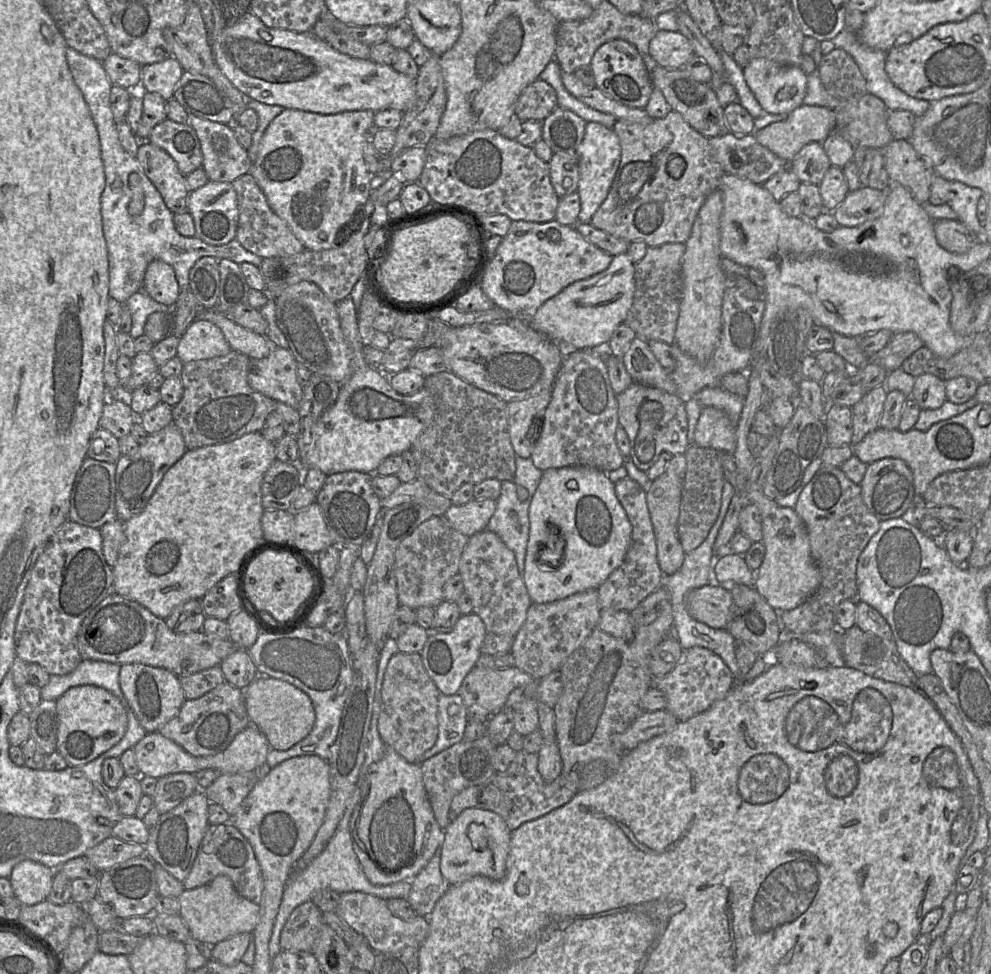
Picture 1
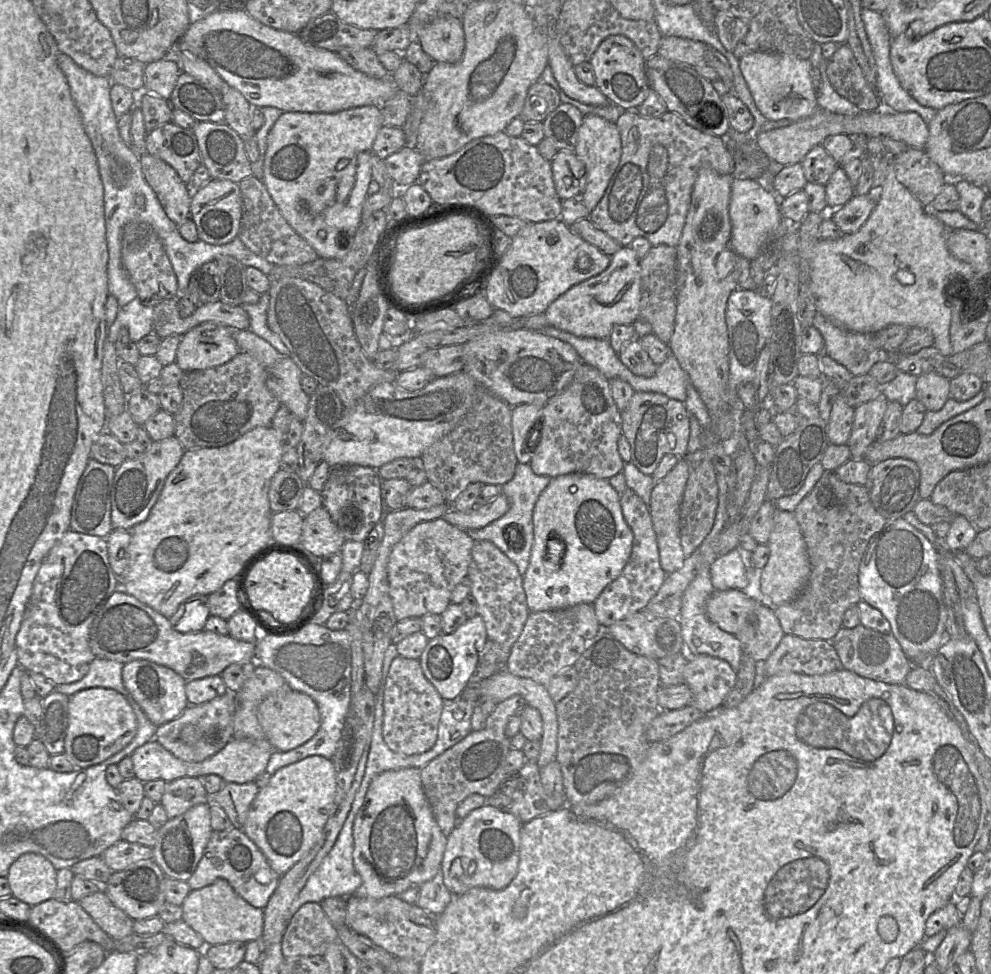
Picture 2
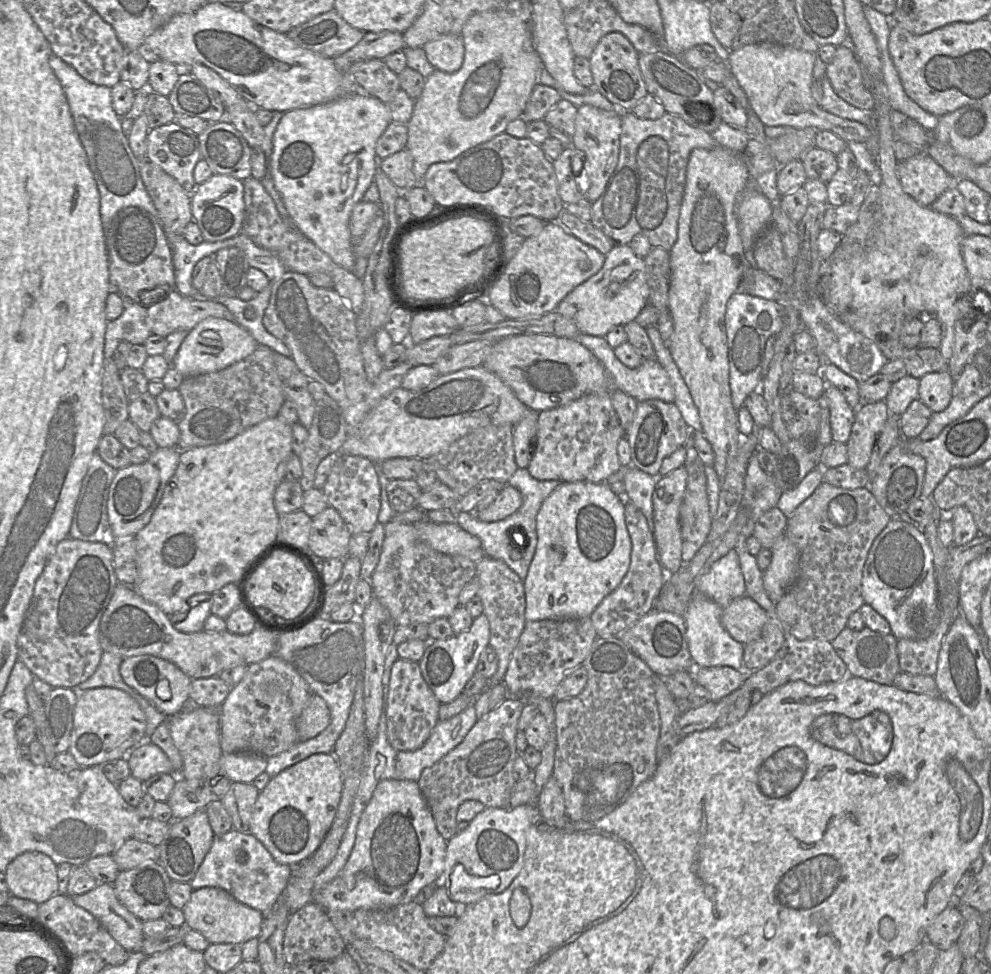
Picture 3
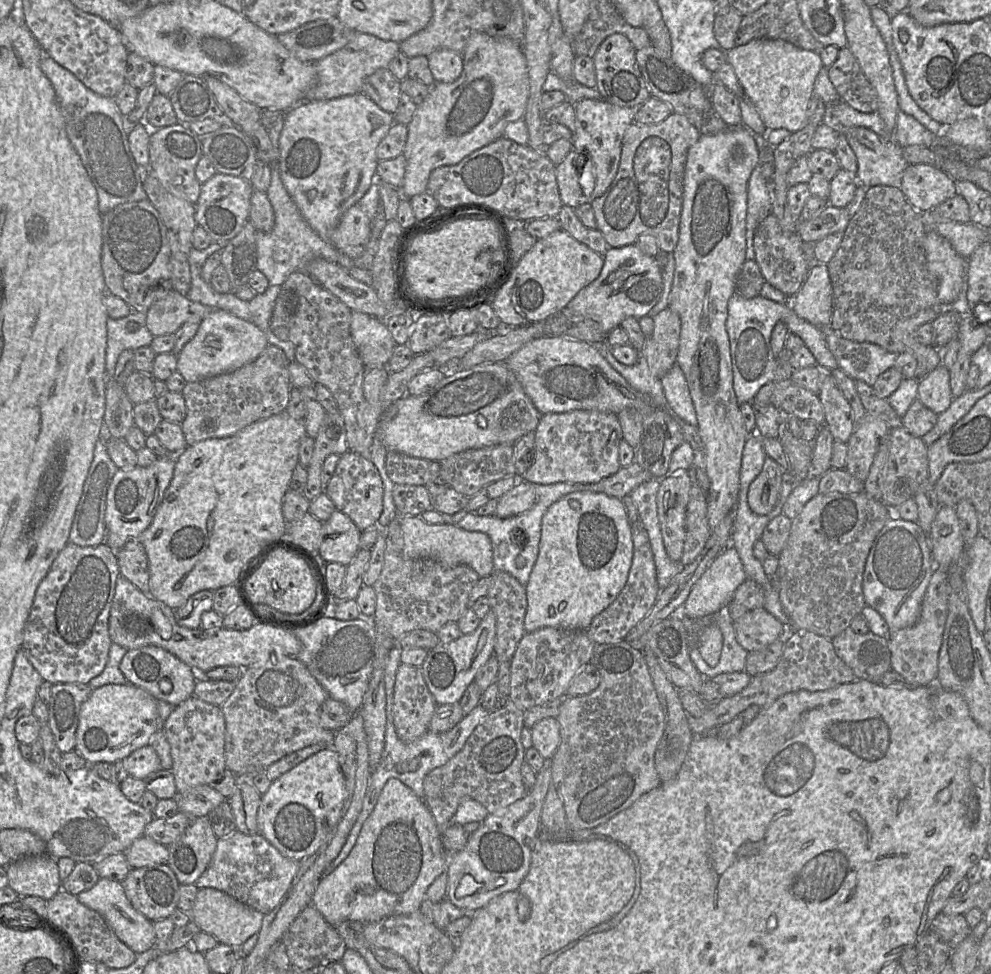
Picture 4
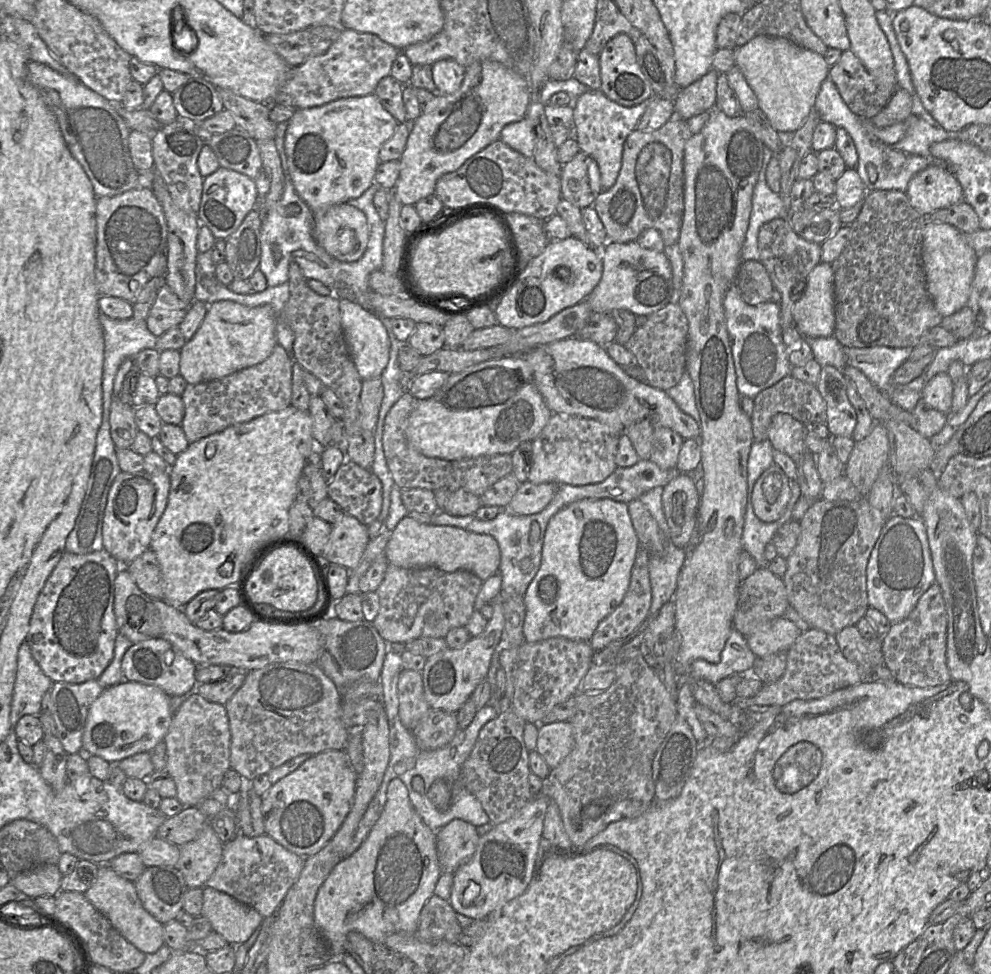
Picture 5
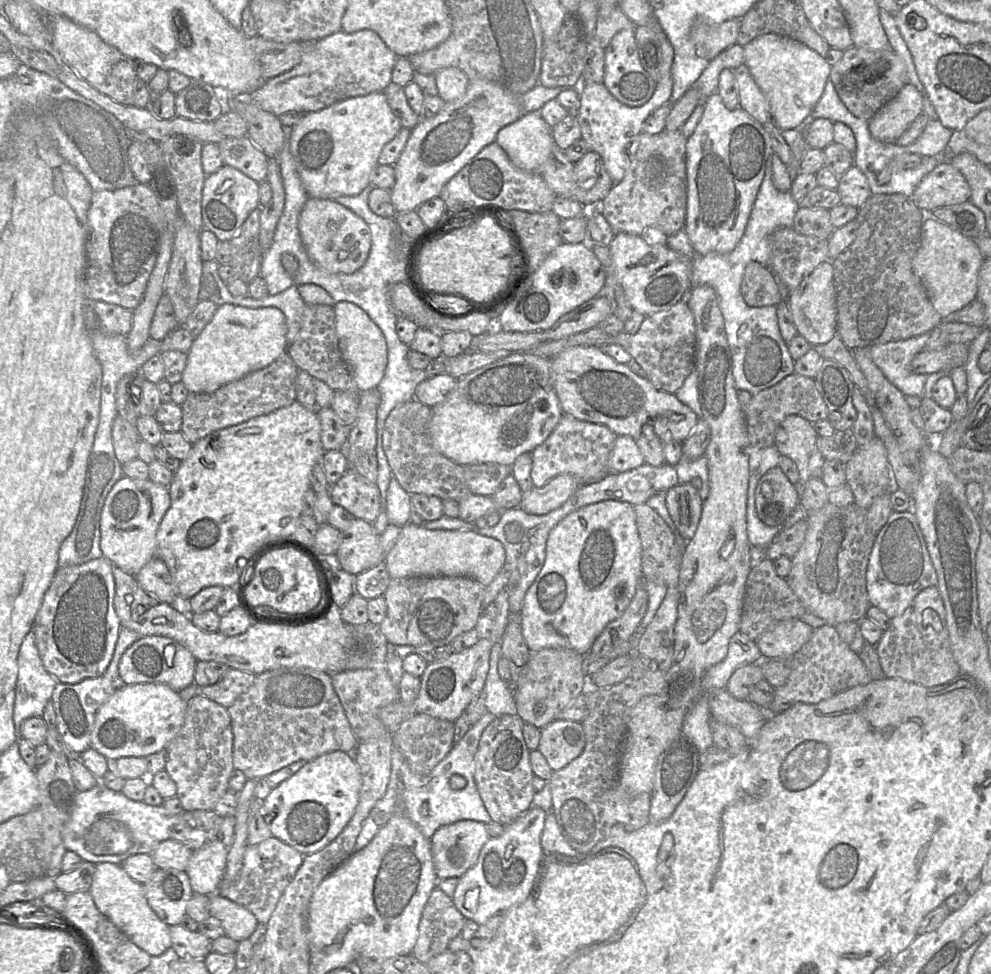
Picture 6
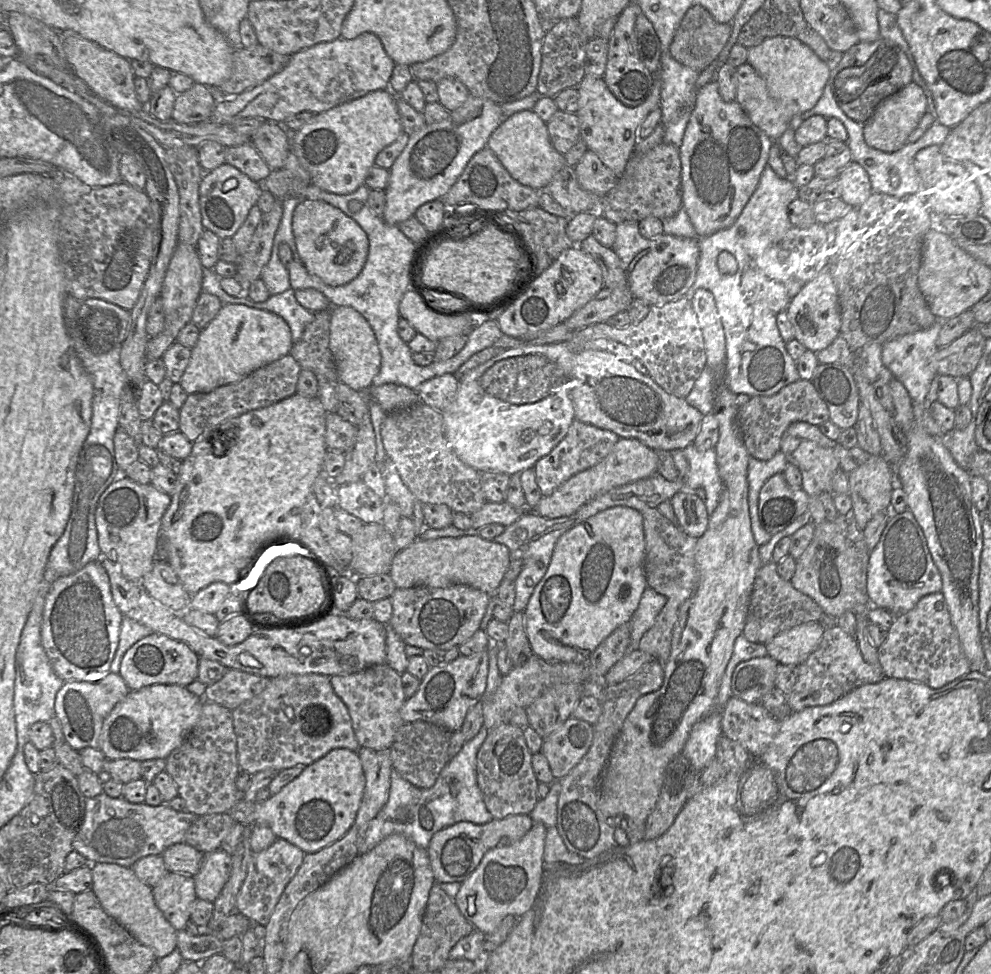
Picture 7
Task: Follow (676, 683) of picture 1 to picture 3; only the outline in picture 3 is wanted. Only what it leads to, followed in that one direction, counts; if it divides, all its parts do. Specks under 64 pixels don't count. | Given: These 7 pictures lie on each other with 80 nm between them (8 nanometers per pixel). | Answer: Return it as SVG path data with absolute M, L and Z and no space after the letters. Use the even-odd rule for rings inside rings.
M729 666L694 667L692 672L696 684L703 686L709 693L712 702L717 702L740 688L748 672L740 672Z

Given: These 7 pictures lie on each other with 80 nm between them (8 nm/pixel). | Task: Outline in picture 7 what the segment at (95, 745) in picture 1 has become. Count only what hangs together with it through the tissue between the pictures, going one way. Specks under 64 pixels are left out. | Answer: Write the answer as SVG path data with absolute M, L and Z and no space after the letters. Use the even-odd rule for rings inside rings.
M153 684L130 691L104 719L99 736L99 749L106 759L129 758L140 762L147 759L166 759L186 739L201 715L204 698L194 695L186 687L175 684Z

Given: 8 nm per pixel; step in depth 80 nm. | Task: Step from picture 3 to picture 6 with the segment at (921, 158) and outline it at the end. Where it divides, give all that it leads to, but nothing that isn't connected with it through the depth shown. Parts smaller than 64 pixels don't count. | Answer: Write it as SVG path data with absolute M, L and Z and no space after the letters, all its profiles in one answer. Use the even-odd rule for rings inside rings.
M940 160L917 185L912 195L915 205L926 214L970 200L971 190L962 175L949 161Z

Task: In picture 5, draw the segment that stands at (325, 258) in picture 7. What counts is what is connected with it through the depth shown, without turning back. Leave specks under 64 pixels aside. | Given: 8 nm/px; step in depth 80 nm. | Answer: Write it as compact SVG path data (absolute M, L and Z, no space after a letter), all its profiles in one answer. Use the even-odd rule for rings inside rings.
M348 203L332 205L314 214L314 238L337 260L355 262L368 247L367 217Z

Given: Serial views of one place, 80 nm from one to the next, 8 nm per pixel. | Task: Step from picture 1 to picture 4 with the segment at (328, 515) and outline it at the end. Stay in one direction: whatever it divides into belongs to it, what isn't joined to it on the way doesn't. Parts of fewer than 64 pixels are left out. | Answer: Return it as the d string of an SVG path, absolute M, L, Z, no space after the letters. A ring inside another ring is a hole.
M348 450L341 455L335 472L324 491L336 509L346 514L360 531L377 525L383 511L383 482L368 455Z

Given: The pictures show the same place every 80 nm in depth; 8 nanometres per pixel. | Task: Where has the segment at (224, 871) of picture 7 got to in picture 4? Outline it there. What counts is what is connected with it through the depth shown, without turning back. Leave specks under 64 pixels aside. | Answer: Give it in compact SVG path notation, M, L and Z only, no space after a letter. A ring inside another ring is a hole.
M208 816L193 819L184 833L167 845L167 865L180 884L194 884L207 869L217 847L218 838Z

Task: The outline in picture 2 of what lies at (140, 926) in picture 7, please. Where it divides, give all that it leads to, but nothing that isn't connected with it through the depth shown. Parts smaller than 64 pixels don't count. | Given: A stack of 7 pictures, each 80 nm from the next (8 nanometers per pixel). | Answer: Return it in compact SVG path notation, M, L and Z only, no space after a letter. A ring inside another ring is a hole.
M103 888L78 903L112 939L119 940L133 933L134 920L111 902Z

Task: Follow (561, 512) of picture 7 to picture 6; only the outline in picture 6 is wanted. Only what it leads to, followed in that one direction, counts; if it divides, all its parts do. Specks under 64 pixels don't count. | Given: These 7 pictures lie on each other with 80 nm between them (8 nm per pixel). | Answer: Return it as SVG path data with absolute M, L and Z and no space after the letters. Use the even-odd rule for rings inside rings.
M618 435L608 460L609 473L621 473L645 463L636 440L629 435ZM573 475L556 476L541 488L523 492L519 507L529 514L548 514L563 505L580 486Z

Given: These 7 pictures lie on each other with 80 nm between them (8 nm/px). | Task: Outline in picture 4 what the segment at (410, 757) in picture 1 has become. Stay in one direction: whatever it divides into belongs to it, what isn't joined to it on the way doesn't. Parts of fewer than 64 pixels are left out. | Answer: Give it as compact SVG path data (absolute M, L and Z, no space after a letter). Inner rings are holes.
M401 663L396 673L392 708L398 738L409 743L429 731L436 707L421 668Z

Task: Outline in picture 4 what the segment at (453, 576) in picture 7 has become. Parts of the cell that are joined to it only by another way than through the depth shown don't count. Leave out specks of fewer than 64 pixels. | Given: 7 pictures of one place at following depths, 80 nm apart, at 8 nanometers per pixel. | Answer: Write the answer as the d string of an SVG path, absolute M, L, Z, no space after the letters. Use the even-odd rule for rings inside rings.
M400 516L403 535L403 555L407 558L431 558L447 566L466 565L481 578L494 571L493 548L489 536L483 532L466 531L456 524L428 524L420 516Z

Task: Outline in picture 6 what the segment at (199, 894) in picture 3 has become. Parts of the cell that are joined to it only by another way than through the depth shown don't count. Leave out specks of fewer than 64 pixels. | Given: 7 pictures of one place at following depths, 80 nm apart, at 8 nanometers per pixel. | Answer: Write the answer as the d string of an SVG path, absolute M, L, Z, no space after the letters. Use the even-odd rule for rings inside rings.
M218 892L210 895L210 915L221 922L225 935L237 942L248 939L259 924L251 911Z

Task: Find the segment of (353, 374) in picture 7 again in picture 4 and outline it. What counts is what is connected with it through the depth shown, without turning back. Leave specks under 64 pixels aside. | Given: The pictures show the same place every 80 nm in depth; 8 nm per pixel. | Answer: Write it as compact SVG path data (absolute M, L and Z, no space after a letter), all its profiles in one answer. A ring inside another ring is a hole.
M352 311L350 333L366 369L387 367L396 343L385 320Z

